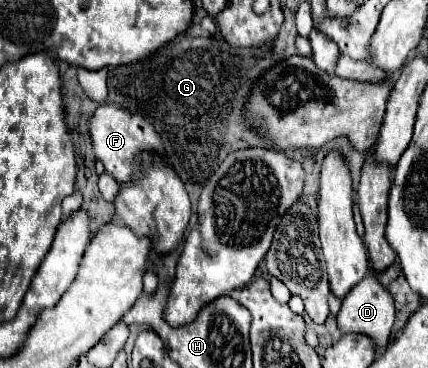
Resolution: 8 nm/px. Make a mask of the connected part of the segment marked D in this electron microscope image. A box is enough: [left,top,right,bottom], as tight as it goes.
[337,275,395,351]

